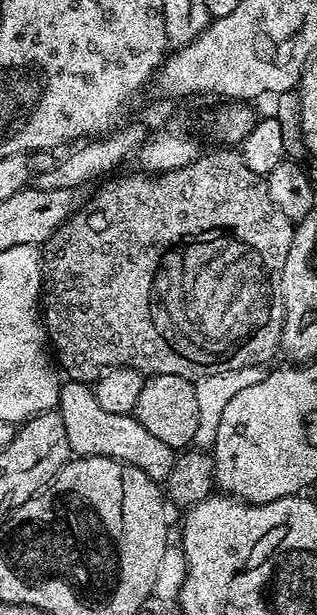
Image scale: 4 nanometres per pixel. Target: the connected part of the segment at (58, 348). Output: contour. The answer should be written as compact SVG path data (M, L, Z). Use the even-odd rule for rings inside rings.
M229 146L218 149L218 152L206 151L195 162L179 170L121 176L111 181L85 209L82 207L74 211L65 223L57 227L55 234L51 234L51 238L45 241L41 252L43 319L56 363L68 379L96 382L111 368L133 368L146 377L175 374L193 380L227 374L227 370L243 370L256 364L265 366L279 352L281 331L285 325L285 299L281 293L281 279L283 266L287 263L287 250L291 250L295 224L287 218L287 214L283 214L283 210L279 210L279 206L275 206L275 202L271 202L271 190L267 190L265 177L249 169L240 151Z

